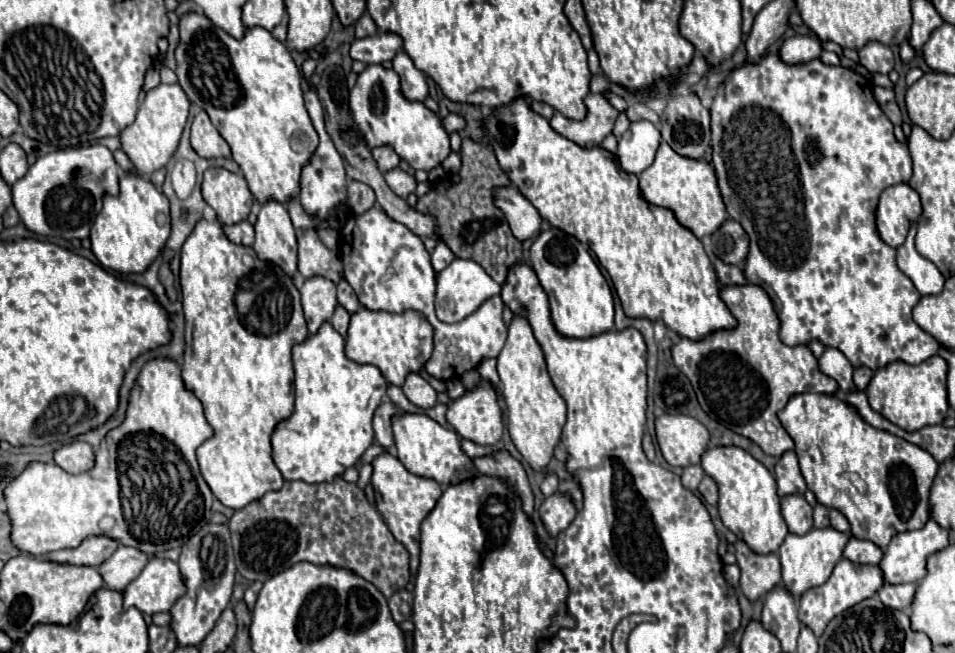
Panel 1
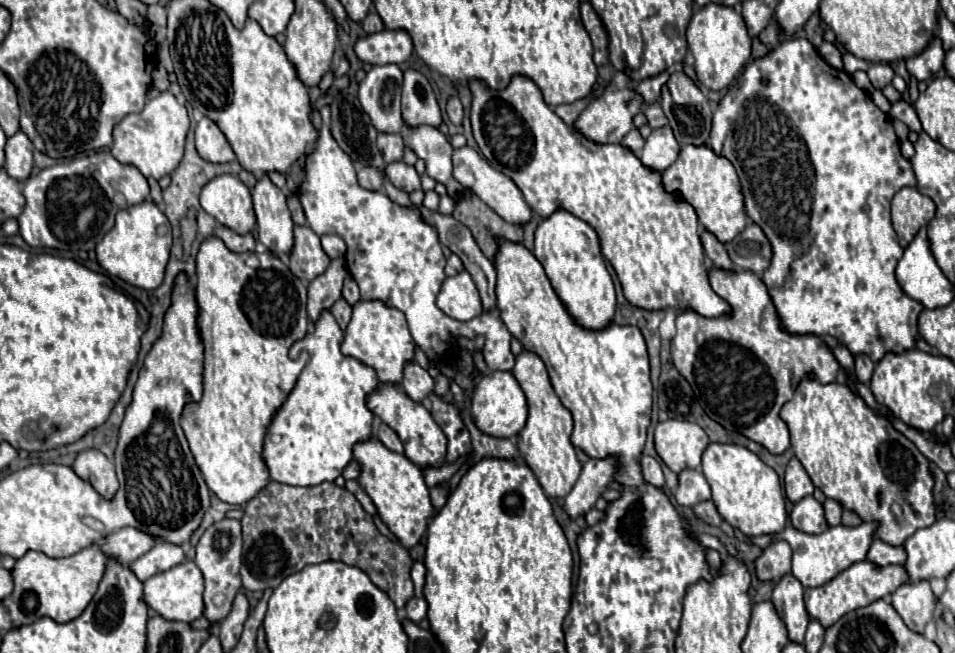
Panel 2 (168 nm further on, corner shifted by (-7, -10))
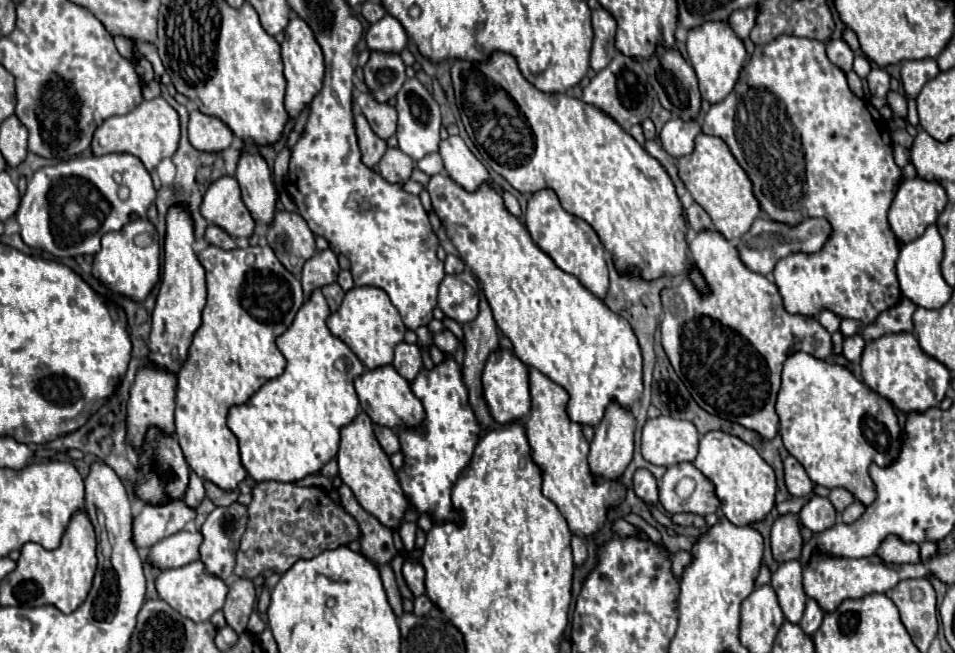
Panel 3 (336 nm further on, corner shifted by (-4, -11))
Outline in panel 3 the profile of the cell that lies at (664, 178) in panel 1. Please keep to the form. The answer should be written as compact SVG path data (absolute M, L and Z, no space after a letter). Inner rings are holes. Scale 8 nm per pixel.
M699 133L693 153L679 159L679 175L687 191L693 195L693 201L697 201L709 213L715 229L729 241L743 237L751 229L751 223L763 215L761 205L753 195L749 175L745 175L743 167L737 163L737 159L733 159L733 153L723 139Z

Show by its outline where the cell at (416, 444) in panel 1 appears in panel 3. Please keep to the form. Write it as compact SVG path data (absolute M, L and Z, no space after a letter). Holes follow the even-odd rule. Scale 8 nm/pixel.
M385 365L385 367L377 367L377 369L369 369L363 375L359 375L355 381L355 391L361 403L361 409L371 417L373 423L377 425L385 425L385 427L401 427L401 425L409 425L409 427L417 427L421 425L421 419L425 417L425 411L421 407L421 401L413 395L409 381L405 377L401 377L393 365Z

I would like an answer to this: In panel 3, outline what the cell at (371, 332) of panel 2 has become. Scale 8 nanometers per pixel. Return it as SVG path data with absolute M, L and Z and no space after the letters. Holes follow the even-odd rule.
M353 287L345 293L341 307L329 315L327 327L333 335L337 335L343 343L351 347L351 351L361 359L365 369L375 369L381 365L389 365L393 361L393 349L403 341L405 325L401 321L399 311L391 303L389 295L379 287Z

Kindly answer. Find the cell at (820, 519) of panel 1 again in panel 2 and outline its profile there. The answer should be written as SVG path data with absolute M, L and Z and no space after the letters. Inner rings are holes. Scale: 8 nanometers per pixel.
M826 500L824 502L824 516L826 516L828 526L838 526L840 516L842 516L842 506L836 500Z

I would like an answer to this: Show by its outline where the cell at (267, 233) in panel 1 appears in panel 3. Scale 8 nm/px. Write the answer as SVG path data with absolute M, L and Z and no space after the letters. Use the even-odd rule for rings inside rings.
M245 145L241 159L237 163L237 173L235 173L243 201L255 221L265 221L271 223L275 215L275 201L277 201L277 191L271 181L271 171L265 163L265 159L259 153L253 153L253 147Z

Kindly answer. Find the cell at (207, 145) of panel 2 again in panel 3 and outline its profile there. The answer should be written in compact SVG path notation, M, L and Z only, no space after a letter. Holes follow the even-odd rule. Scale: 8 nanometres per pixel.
M201 111L189 113L189 141L199 151L223 151L233 141L233 131L217 117Z

